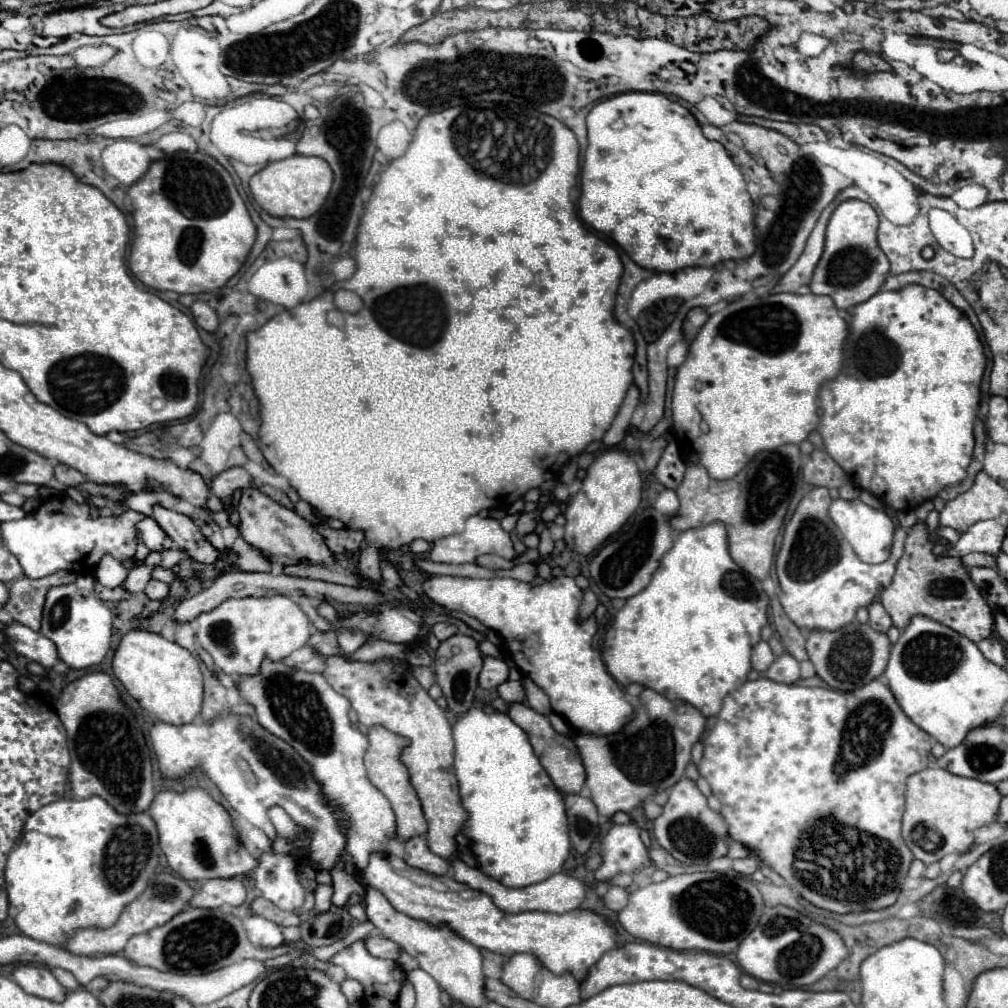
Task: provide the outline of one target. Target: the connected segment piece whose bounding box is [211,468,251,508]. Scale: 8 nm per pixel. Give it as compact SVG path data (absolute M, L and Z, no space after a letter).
M229 468L223 474L219 474L213 482L211 482L211 492L221 498L223 506L231 508L233 502L233 494L235 490L239 490L239 486L251 486L251 476L247 470L243 468Z

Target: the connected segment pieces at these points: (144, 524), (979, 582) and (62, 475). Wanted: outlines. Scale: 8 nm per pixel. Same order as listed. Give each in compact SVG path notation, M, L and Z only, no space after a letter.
M145 518L141 520L141 524L137 524L137 530L139 530L139 536L143 540L143 544L149 548L149 550L169 550L173 546L173 540L169 540L169 536L161 530L161 526L153 520L153 518Z
M972 567L969 569L969 574L979 589L987 589L990 581L997 576L995 569L984 567Z
M57 464L57 468L55 468L55 478L57 478L61 484L65 484L65 486L79 486L79 484L85 482L85 476L83 476L79 470L75 470L75 468L71 468L71 466L65 466L65 464Z

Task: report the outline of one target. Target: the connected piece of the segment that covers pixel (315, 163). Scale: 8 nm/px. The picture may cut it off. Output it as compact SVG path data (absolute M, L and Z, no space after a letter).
M293 154L285 160L277 160L267 164L261 172L257 172L251 182L251 194L257 204L269 212L271 216L293 216L293 218L309 218L313 216L329 196L333 184L331 166L319 156L303 156Z

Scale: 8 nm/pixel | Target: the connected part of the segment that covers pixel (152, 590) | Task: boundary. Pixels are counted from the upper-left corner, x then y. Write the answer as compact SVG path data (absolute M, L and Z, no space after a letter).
M151 580L151 582L147 584L147 588L145 588L145 594L147 594L147 598L151 598L151 600L163 600L163 598L169 594L169 584L159 582L159 580Z

